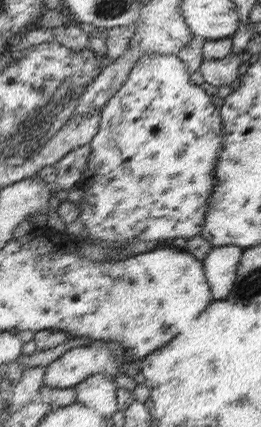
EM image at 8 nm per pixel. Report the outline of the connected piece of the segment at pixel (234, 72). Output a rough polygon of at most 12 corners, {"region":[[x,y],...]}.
{"region":[[244,52],[221,60],[204,60],[199,71],[205,82],[235,86]]}

